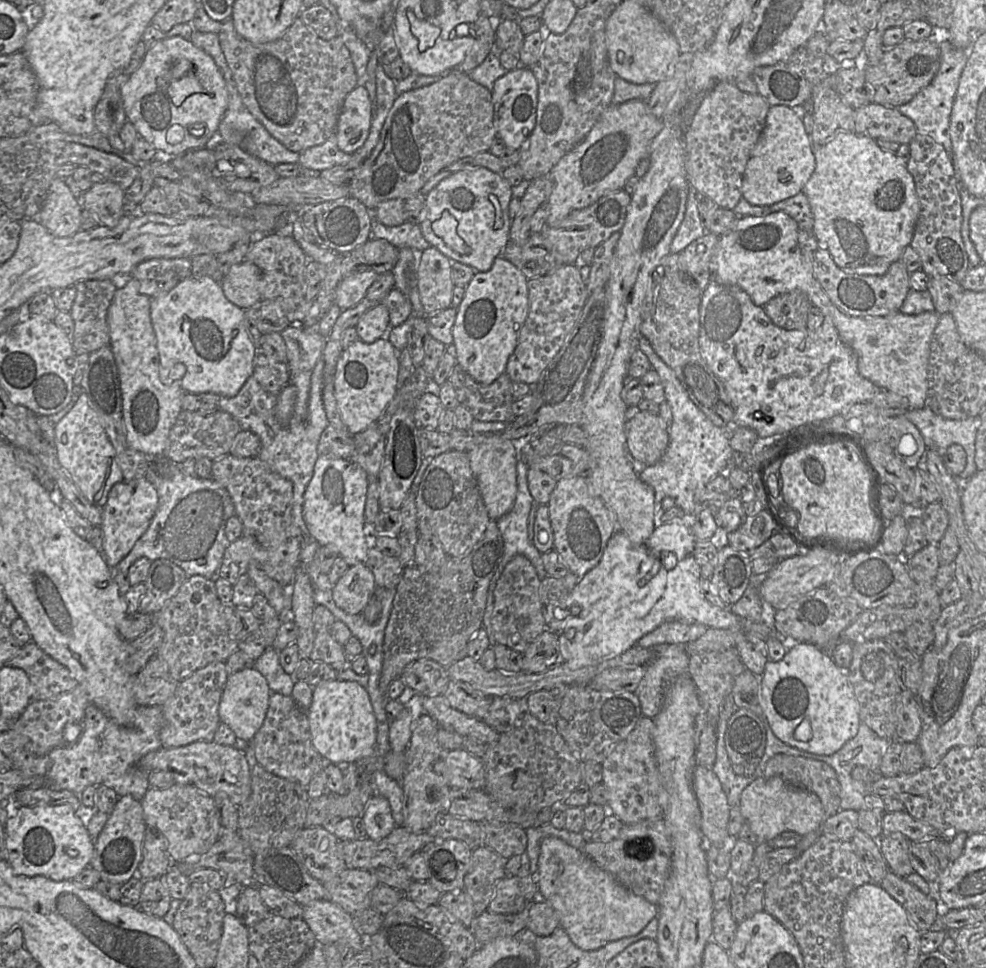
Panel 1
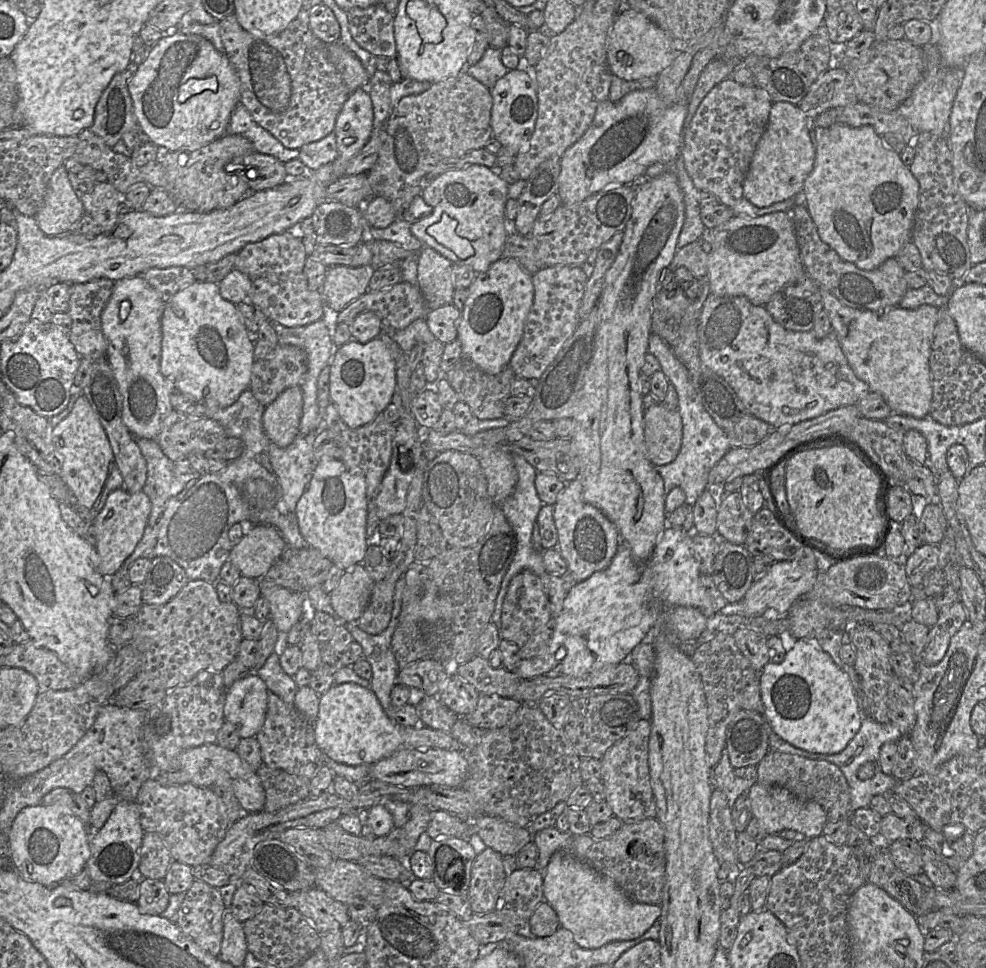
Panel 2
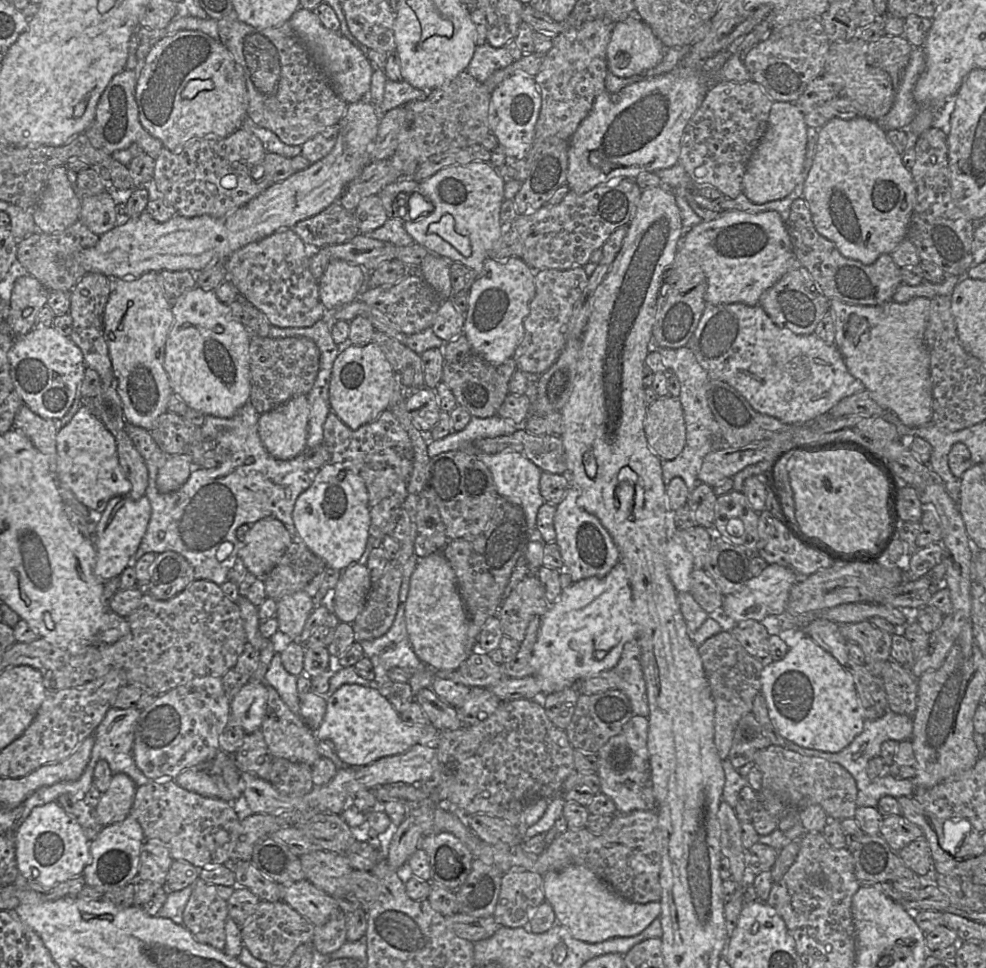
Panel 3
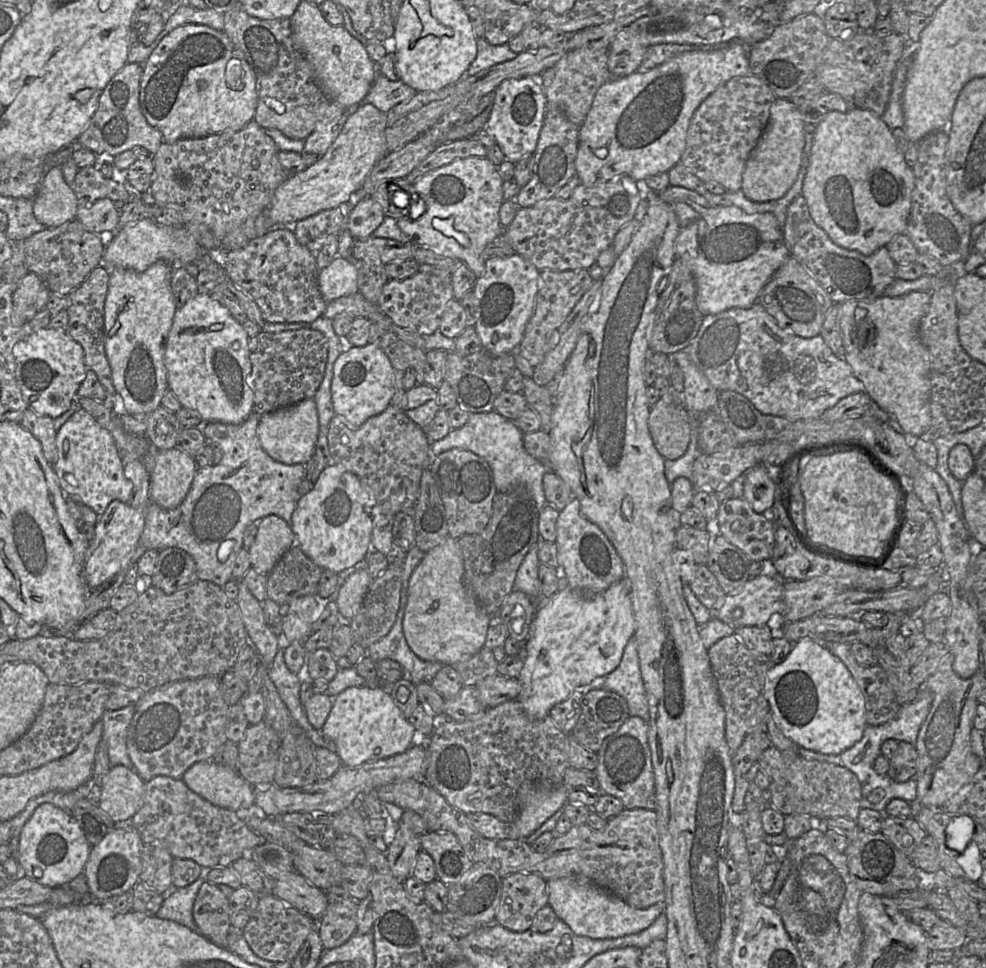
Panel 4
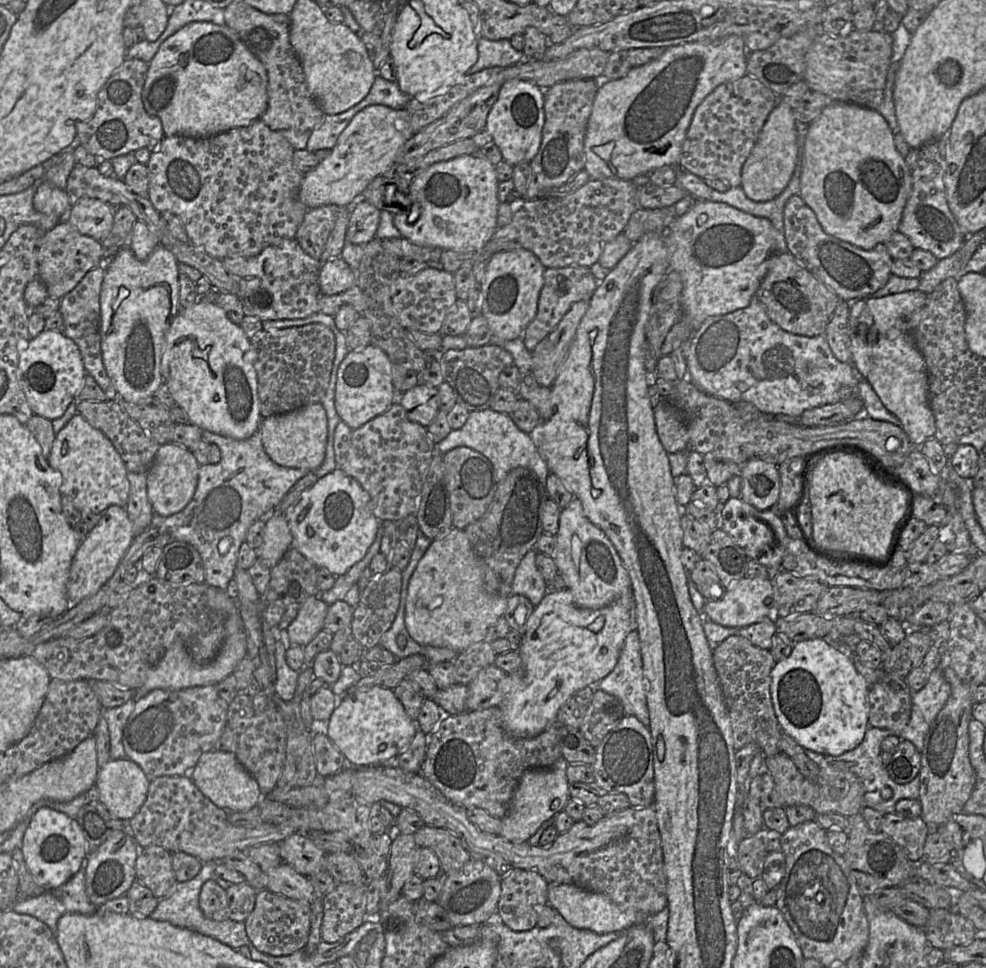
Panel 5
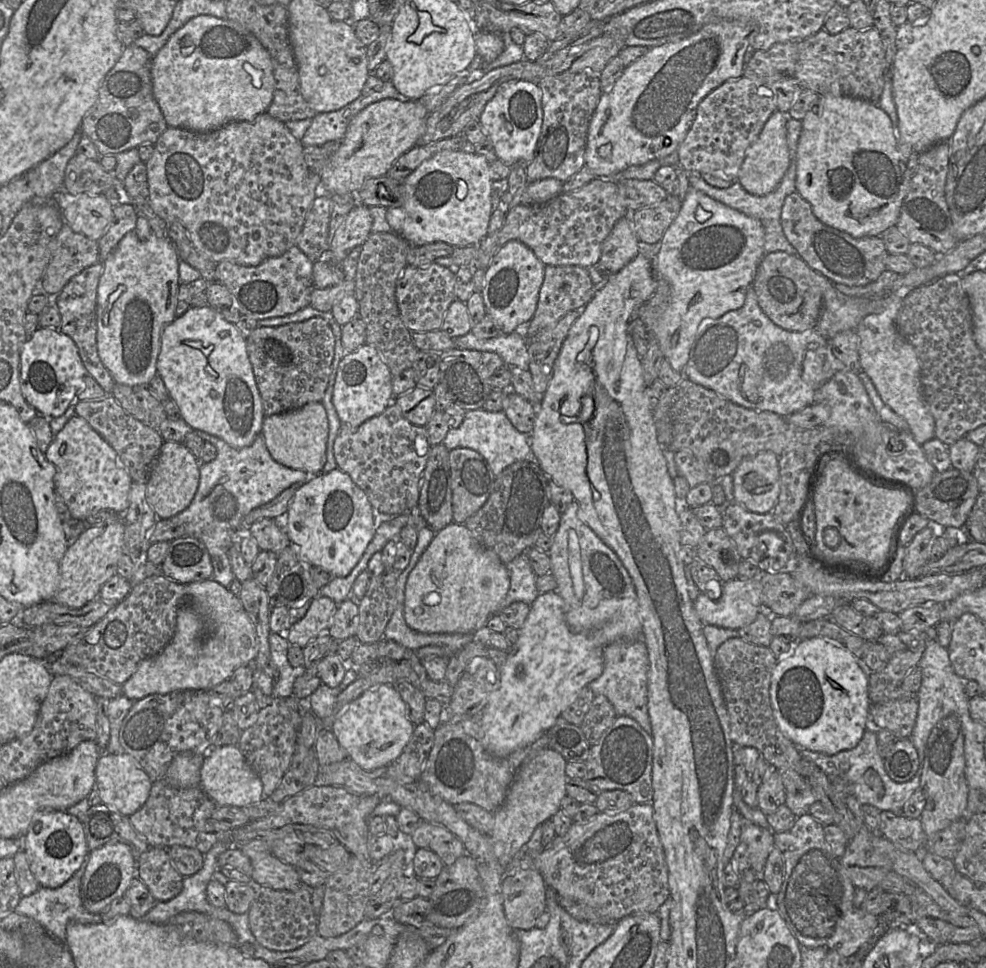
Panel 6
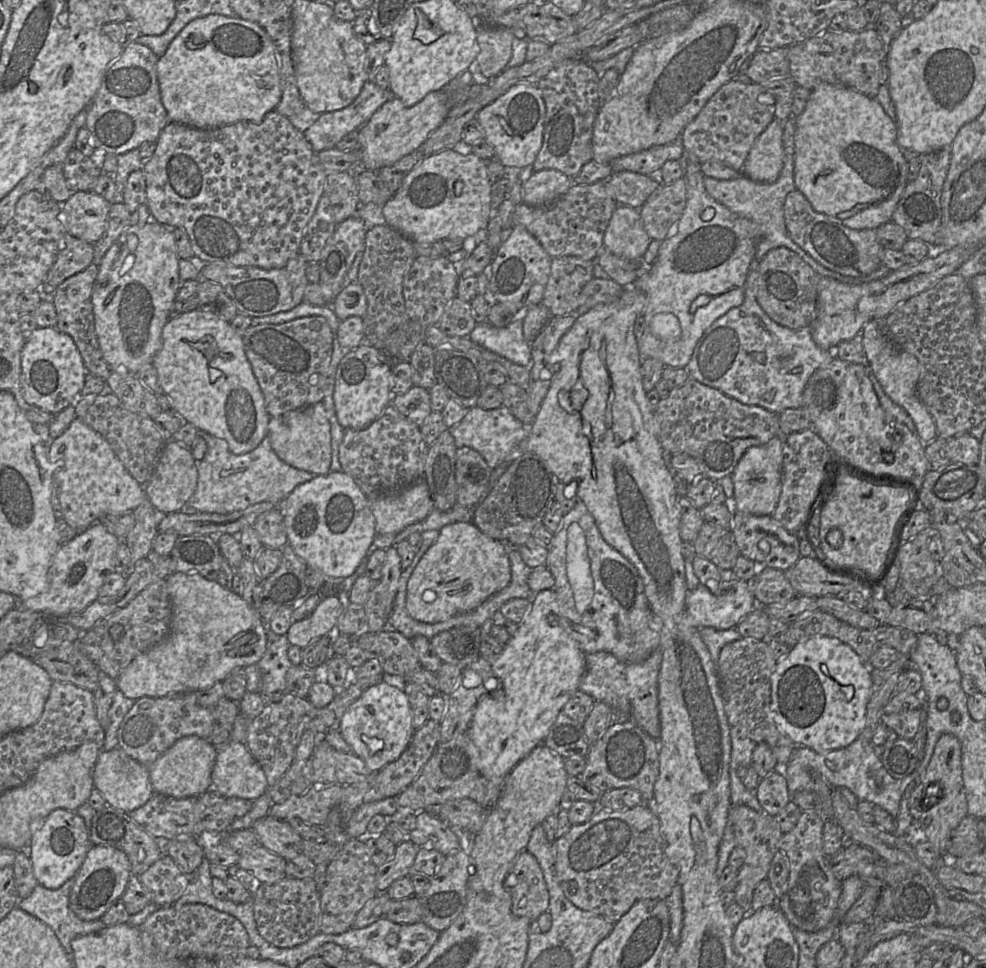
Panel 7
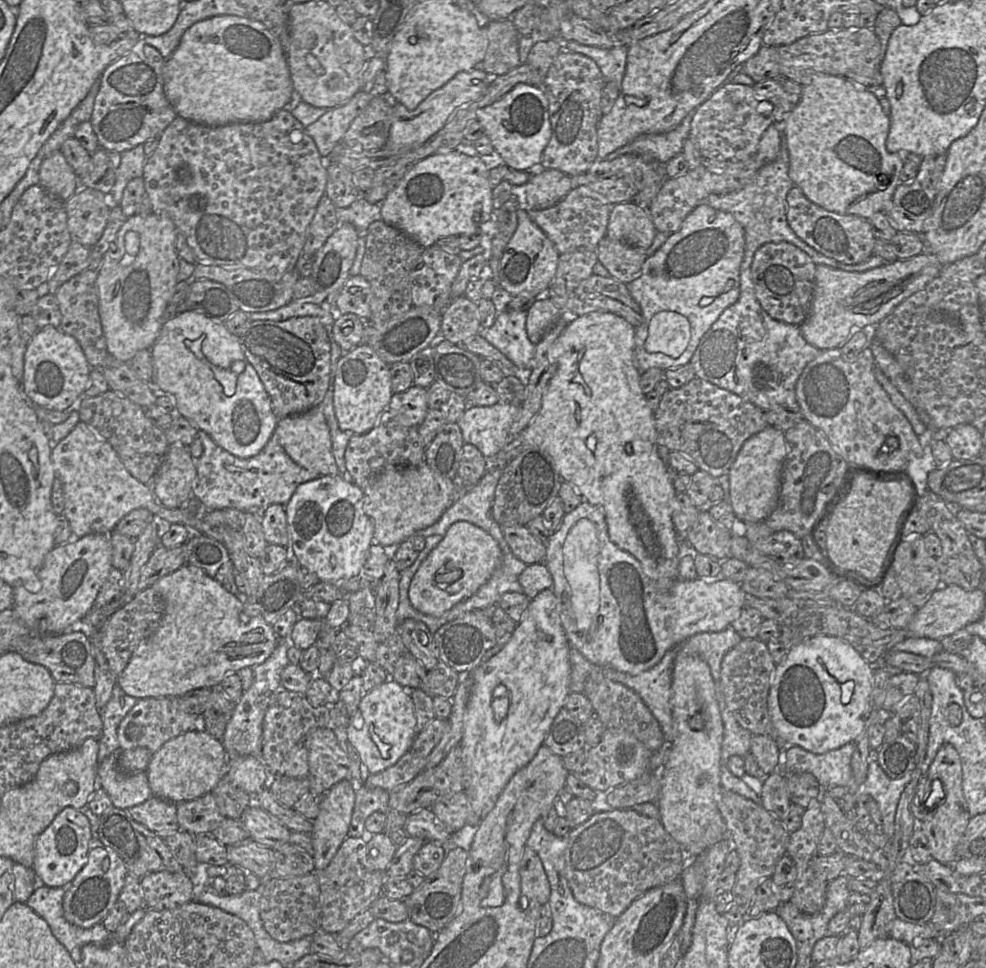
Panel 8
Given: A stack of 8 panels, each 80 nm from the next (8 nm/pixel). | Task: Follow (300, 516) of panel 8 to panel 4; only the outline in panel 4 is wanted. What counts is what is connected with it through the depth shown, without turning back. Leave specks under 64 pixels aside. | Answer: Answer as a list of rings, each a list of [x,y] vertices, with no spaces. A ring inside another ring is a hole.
[[[330,464],[313,488],[301,496],[291,517],[295,543],[321,569],[335,573],[361,562],[370,549],[373,529],[371,510],[376,498],[370,487],[344,467]]]

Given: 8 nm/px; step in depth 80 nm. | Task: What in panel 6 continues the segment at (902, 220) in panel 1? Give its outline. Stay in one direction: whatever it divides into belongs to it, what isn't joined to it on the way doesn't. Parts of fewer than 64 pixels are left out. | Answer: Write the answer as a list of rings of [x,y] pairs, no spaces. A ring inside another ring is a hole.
[[[831,94],[819,95],[818,103],[801,119],[801,132],[796,148],[796,192],[806,200],[814,216],[823,224],[845,232],[853,238],[880,236],[881,233],[897,224],[902,202],[909,190],[911,175],[907,168],[907,159],[897,148],[898,136],[889,116],[879,108],[877,103],[868,102],[859,98],[835,96]]]

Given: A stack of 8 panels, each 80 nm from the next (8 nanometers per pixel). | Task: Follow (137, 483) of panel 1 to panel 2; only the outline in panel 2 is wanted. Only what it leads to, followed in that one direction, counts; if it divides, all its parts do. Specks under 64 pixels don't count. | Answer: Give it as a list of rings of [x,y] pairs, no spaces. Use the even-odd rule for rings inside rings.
[[[124,488],[112,491],[101,512],[94,515],[96,550],[99,554],[98,571],[113,576],[133,553],[141,540],[151,512],[151,502],[144,491],[130,493]]]

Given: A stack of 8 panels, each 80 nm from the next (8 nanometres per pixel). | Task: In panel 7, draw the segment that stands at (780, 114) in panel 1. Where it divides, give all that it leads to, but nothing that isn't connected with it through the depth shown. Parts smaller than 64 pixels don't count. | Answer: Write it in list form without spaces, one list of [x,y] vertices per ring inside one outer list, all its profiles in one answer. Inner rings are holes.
[[[773,119],[754,141],[741,170],[759,183],[773,183],[783,167],[783,122]]]

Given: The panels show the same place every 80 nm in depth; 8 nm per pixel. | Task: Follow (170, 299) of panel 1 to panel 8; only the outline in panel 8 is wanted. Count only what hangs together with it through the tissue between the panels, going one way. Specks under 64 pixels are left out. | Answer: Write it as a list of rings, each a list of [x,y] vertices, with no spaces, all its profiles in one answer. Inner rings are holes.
[[[186,311],[173,318],[164,320],[159,336],[151,347],[153,378],[151,385],[161,393],[171,396],[175,413],[192,422],[197,429],[206,432],[217,445],[239,458],[249,458],[259,454],[273,435],[279,418],[272,411],[271,399],[266,392],[256,370],[248,362],[243,352],[239,336],[230,333],[224,323],[216,322],[206,315],[196,311]]]

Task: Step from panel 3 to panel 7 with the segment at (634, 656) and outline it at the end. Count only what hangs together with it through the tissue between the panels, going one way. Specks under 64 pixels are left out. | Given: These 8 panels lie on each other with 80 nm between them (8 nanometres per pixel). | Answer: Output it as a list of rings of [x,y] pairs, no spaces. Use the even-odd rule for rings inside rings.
[[[658,648],[645,660],[637,663],[624,663],[613,654],[599,651],[585,654],[585,672],[579,684],[580,691],[594,700],[604,702],[611,709],[629,712],[631,720],[649,736],[658,740],[661,734],[658,706],[658,675],[662,661],[662,652]]]

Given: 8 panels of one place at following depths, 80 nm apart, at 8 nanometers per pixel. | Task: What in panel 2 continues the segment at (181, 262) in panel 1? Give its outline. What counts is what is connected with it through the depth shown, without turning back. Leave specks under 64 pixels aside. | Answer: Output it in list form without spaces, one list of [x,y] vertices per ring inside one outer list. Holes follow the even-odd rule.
[[[182,266],[150,268],[138,276],[143,276],[165,302],[196,281],[194,270]]]

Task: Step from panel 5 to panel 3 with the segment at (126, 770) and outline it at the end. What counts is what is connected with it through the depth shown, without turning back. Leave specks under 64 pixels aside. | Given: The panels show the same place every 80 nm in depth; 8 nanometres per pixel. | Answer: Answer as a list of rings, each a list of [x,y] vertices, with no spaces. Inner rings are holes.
[[[124,773],[112,775],[109,788],[101,793],[95,807],[99,822],[103,826],[123,821],[130,813],[137,786]]]

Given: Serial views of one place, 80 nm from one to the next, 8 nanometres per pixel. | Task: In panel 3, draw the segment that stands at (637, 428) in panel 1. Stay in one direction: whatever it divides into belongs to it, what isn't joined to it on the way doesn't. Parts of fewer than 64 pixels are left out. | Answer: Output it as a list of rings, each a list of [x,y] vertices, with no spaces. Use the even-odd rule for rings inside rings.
[[[658,398],[646,411],[644,432],[649,447],[661,459],[671,461],[683,450],[686,426],[679,398]]]

